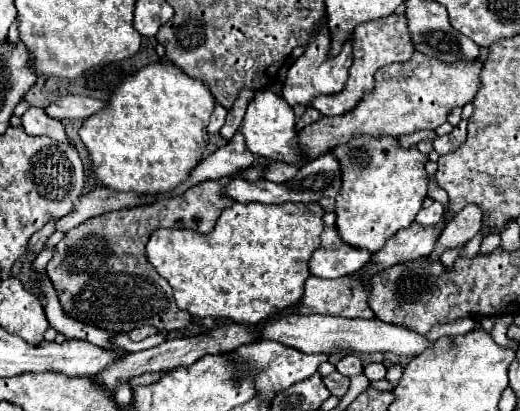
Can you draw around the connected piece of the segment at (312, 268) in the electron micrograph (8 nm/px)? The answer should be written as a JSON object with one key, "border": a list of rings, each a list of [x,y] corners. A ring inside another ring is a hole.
{"border":[[[327,226],[321,234],[321,246],[309,260],[309,272],[317,278],[339,278],[357,272],[369,260],[369,250],[345,244],[339,238],[335,226]]]}

